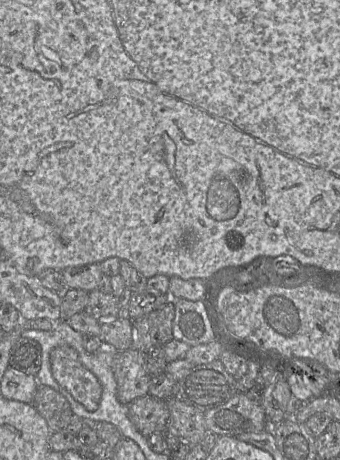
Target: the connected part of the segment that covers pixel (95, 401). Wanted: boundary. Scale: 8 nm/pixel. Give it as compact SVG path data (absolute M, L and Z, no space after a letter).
M69 345L54 348L50 353L54 379L88 411L96 411L100 404L102 385L81 362L78 352Z

